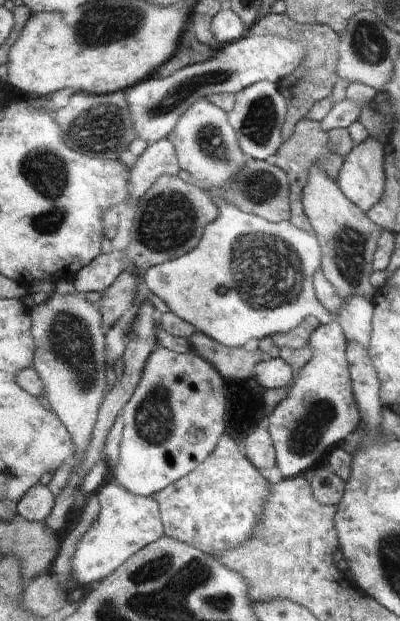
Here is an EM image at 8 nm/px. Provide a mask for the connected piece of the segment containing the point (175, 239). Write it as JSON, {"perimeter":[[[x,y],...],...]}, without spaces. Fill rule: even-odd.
{"perimeter":[[[160,176],[141,196],[130,228],[130,242],[123,250],[135,264],[135,268],[142,271],[152,266],[179,258],[193,250],[205,226],[217,220],[219,211],[217,204],[213,204],[212,197],[205,194],[197,185],[183,181],[178,176]]]}

